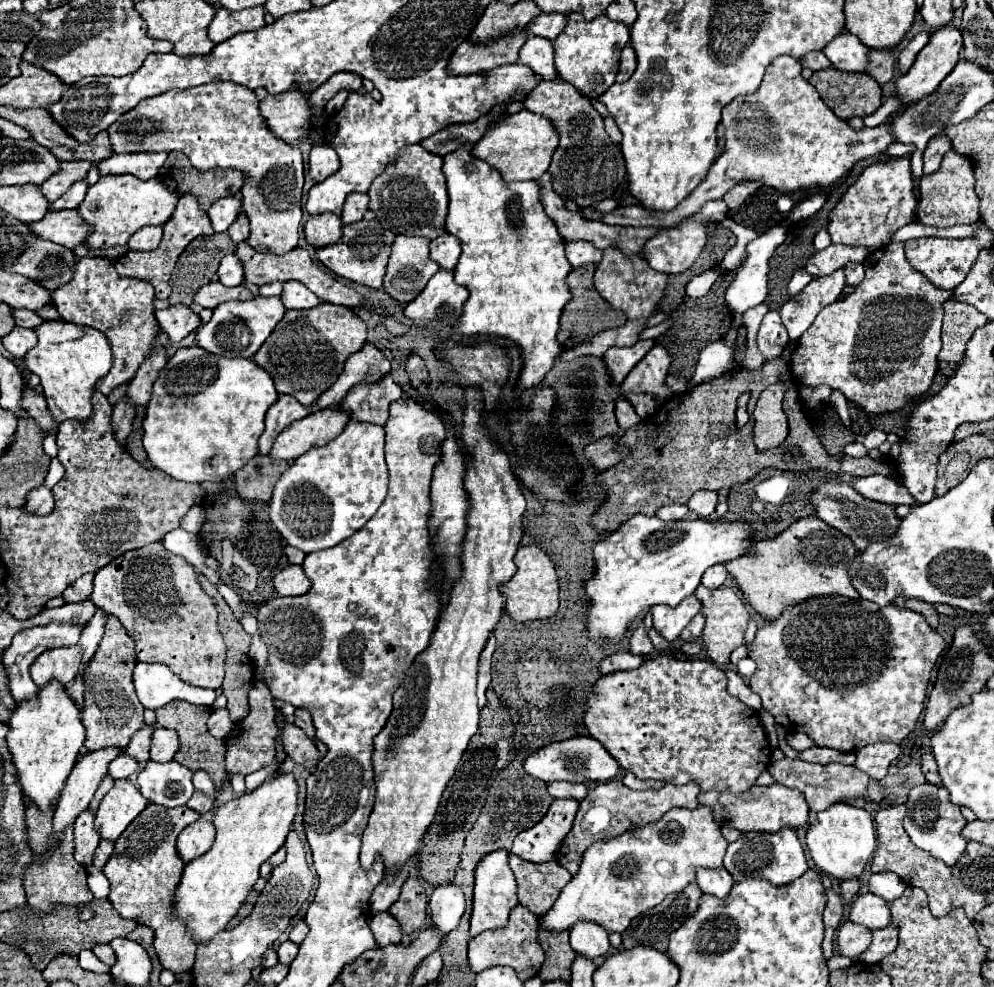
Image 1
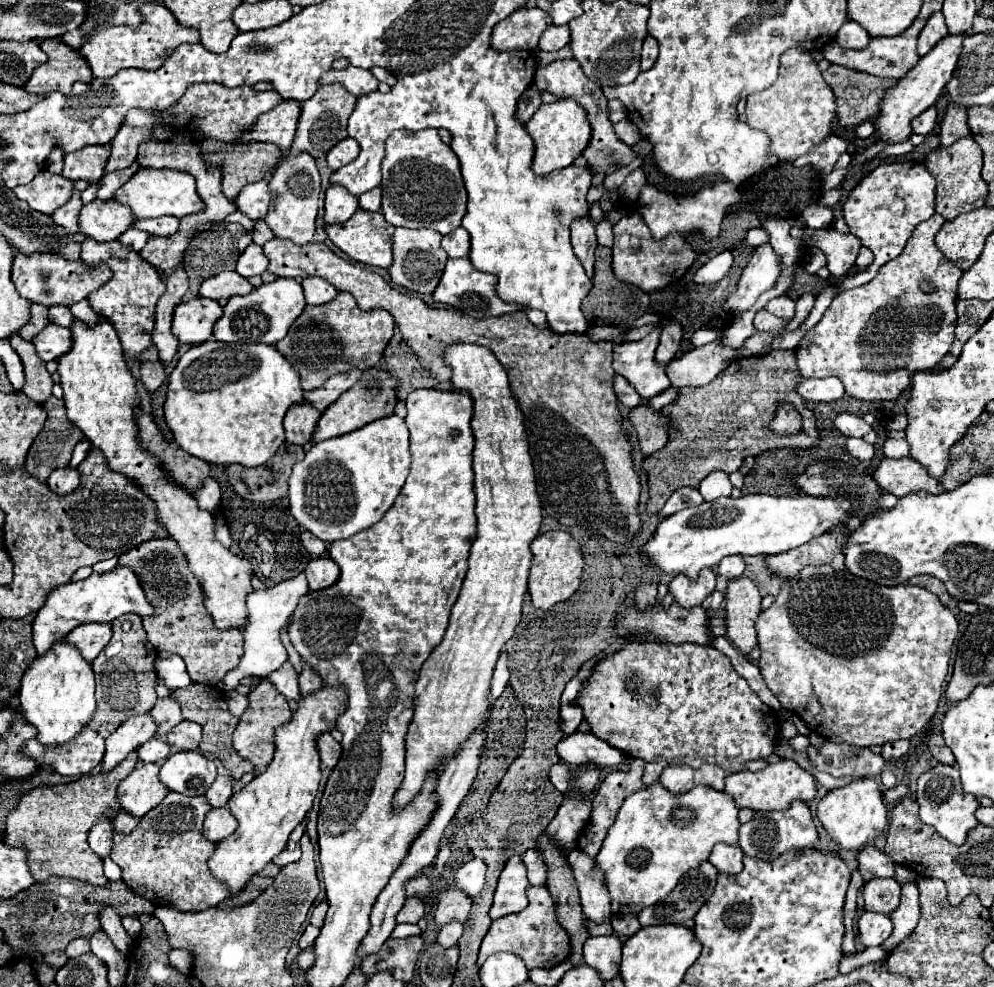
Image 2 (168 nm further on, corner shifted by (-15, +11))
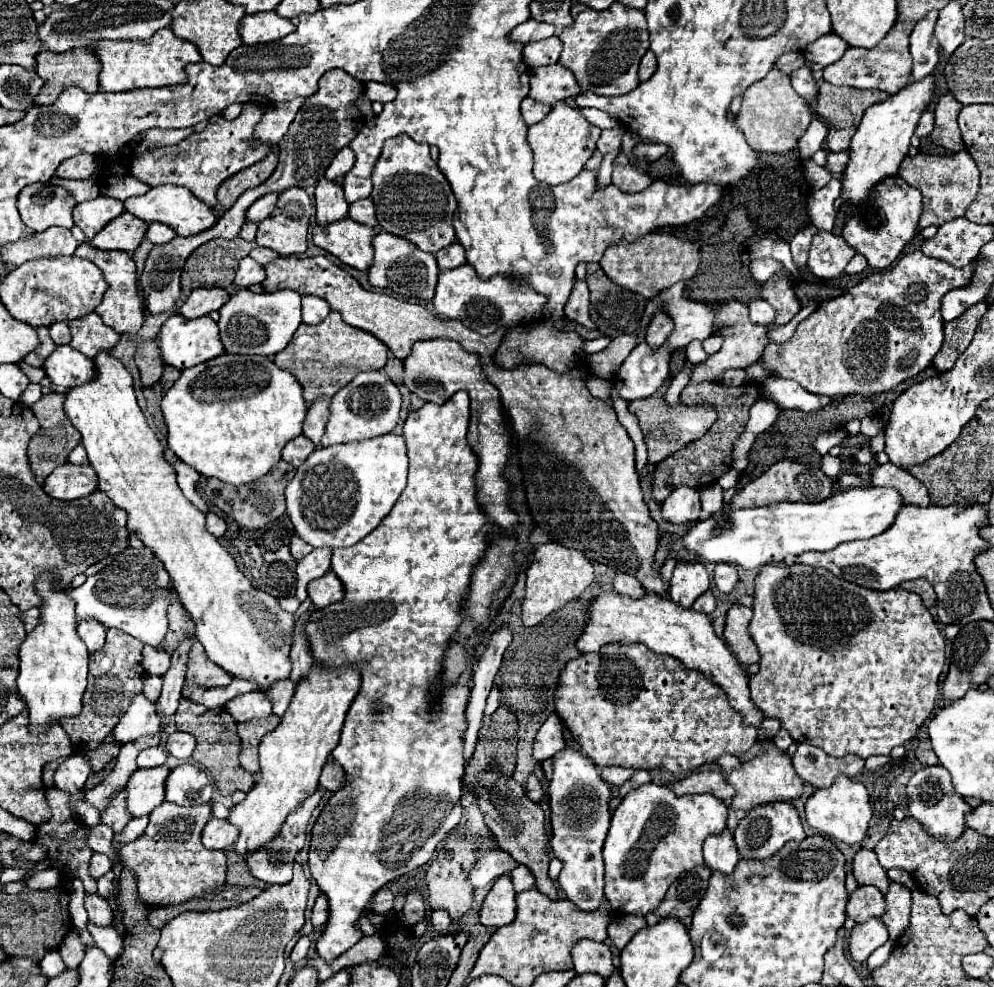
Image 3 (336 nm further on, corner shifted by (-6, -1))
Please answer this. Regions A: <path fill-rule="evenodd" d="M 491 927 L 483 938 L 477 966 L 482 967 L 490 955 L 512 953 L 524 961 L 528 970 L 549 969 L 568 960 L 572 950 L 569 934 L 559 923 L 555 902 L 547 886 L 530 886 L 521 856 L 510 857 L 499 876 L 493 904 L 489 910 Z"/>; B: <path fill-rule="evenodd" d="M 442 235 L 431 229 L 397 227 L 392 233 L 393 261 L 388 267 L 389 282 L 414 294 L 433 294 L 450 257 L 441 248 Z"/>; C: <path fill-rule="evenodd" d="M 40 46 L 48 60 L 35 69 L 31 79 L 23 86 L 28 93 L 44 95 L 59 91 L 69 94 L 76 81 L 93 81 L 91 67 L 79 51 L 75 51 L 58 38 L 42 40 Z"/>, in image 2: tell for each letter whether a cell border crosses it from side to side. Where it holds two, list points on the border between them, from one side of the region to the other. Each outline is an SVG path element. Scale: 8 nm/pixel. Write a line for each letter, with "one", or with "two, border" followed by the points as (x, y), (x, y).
A: two, border (529, 885), (525, 890), (527, 904), (520, 911), (505, 914), (492, 920)
B: one
C: one

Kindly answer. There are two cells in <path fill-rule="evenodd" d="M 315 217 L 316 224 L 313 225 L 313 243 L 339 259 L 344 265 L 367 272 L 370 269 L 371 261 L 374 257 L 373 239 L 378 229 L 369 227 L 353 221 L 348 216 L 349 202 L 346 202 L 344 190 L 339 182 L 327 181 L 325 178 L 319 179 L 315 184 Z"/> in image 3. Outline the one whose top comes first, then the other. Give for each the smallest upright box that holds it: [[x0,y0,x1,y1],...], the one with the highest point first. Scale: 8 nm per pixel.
[[315,178,349,227],[313,217,378,272]]

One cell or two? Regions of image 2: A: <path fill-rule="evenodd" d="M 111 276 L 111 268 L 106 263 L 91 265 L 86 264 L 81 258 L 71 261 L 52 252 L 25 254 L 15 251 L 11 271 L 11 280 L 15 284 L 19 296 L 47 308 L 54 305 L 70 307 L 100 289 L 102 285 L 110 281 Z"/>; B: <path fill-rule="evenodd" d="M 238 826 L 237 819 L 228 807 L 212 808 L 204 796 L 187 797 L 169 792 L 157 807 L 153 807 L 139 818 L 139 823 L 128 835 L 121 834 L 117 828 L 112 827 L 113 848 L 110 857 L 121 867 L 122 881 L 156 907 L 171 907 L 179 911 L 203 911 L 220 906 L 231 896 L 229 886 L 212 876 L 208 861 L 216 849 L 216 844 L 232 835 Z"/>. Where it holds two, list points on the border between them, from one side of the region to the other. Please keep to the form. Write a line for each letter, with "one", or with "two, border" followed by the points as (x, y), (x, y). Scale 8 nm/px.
A: one
B: two, border (211, 807), (204, 816), (202, 834), (215, 844)

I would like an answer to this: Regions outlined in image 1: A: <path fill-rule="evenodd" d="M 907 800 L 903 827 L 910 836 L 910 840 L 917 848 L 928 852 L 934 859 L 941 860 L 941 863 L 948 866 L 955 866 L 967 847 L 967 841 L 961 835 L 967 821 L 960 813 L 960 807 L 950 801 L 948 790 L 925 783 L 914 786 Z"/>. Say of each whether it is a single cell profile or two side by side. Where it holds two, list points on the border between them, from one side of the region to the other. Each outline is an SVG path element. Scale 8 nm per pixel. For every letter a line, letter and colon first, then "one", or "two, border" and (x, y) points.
A: one

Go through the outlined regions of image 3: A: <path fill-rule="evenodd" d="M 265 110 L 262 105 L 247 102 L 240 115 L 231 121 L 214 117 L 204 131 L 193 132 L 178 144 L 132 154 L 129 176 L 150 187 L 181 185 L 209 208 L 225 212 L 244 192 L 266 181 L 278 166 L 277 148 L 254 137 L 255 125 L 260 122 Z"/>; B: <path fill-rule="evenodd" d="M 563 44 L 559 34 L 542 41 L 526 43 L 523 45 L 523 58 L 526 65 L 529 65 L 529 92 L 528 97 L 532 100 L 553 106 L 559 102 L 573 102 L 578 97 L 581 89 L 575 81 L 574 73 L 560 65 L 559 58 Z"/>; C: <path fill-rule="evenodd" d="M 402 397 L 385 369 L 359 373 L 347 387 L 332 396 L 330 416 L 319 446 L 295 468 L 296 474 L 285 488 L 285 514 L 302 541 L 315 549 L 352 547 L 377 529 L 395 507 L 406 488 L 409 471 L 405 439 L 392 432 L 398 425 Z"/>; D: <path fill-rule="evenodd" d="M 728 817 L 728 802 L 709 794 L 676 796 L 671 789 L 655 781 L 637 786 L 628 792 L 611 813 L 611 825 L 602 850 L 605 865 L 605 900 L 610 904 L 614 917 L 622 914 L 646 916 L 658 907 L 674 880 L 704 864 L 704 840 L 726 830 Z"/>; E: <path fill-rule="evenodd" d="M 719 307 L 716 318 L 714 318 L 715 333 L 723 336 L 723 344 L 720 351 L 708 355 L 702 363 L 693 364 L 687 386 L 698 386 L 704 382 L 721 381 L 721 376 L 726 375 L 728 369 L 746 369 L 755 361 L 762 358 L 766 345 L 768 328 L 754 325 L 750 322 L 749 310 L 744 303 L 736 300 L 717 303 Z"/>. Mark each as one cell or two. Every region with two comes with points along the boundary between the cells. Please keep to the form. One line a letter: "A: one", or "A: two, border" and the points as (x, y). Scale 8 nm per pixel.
A: two, border (276, 152), (270, 152), (256, 162), (230, 174), (216, 190), (219, 208)
B: two, border (558, 63), (545, 64), (530, 69)
C: two, border (392, 433), (385, 432), (372, 438), (319, 446)
D: one
E: one

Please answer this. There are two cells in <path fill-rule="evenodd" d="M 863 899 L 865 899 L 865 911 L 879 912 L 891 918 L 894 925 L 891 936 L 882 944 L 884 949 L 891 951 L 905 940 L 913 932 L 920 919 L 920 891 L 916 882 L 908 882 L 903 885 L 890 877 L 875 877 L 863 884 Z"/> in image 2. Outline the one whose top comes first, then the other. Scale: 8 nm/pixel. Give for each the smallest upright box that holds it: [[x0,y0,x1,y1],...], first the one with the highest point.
[[863,877,901,916],[882,882,920,951]]

